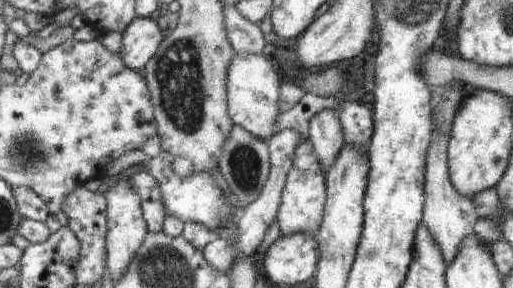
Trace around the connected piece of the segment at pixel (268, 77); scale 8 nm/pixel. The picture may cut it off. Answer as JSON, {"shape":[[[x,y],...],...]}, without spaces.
{"shape":[[[237,54],[230,66],[228,78],[228,102],[235,124],[251,130],[252,134],[256,134],[256,138],[262,138],[266,142],[270,138],[278,137],[276,124],[278,116],[282,113],[280,102],[284,80],[274,68],[269,54]]]}

